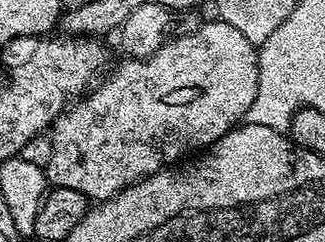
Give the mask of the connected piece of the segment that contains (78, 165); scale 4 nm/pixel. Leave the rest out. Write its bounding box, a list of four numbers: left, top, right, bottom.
[46,22,258,201]

